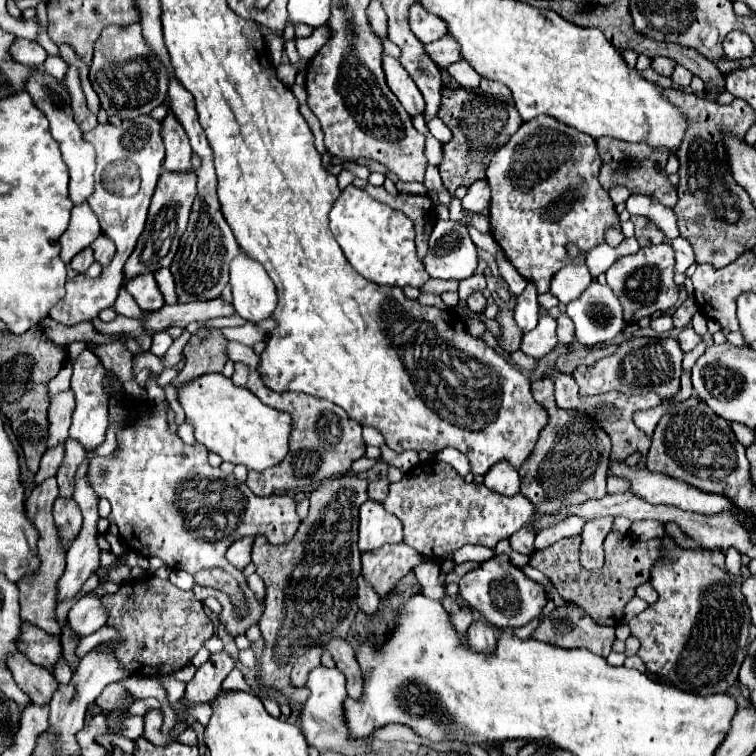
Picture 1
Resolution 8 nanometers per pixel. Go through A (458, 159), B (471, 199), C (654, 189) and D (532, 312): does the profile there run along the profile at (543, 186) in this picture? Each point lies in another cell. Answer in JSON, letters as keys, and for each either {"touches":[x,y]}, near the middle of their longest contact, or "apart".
{"A":{"touches":[500,147]},"B":{"touches":[489,191]},"C":{"touches":[599,168]},"D":{"touches":[534,286]}}

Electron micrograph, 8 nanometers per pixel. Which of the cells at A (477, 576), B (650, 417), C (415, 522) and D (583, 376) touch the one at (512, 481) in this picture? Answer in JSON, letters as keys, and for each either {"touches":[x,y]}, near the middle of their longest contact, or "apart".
{"A":"apart","B":"apart","C":{"touches":[499,493]},"D":"apart"}

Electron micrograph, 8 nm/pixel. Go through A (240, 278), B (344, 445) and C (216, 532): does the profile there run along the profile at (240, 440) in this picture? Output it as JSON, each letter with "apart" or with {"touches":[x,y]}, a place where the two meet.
{"A":"apart","B":{"touches":[273,407]},"C":{"touches":[203,445]}}

